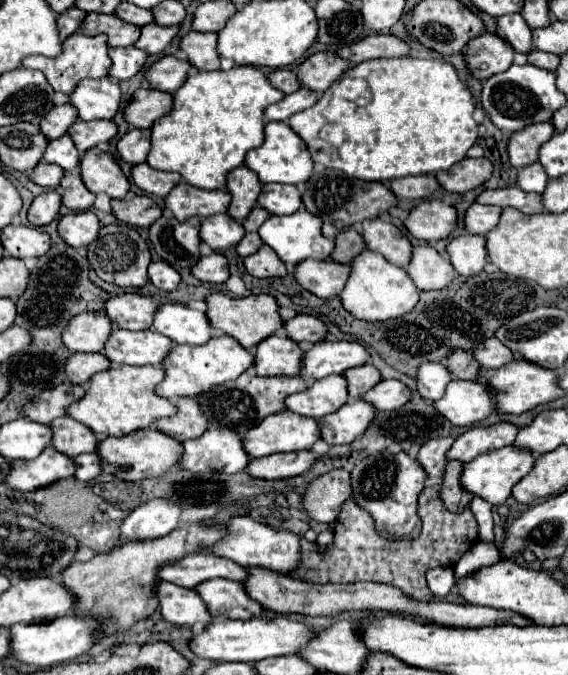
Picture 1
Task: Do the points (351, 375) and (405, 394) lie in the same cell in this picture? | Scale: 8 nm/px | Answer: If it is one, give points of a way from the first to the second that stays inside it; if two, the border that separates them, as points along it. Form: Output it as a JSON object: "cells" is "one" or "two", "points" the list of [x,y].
{"cells":"two","points":[[362,399],[362,397],[366,395],[368,391],[371,391],[371,388],[374,388],[375,386],[377,386],[377,384],[380,384],[382,379]]}

